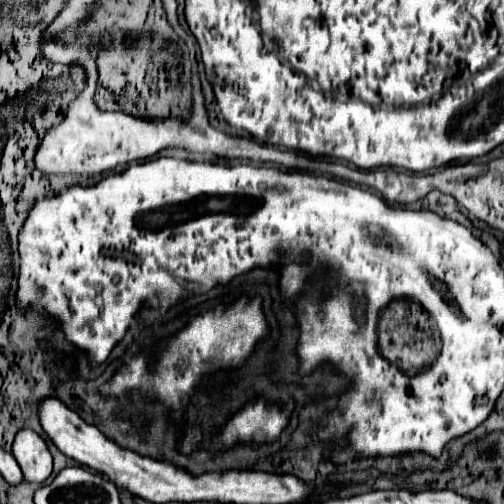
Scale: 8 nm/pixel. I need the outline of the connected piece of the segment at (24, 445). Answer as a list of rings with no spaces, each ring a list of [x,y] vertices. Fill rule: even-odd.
[[[20,429],[14,437],[12,455],[16,457],[24,479],[30,483],[44,483],[52,473],[52,455],[46,441],[32,429]]]

